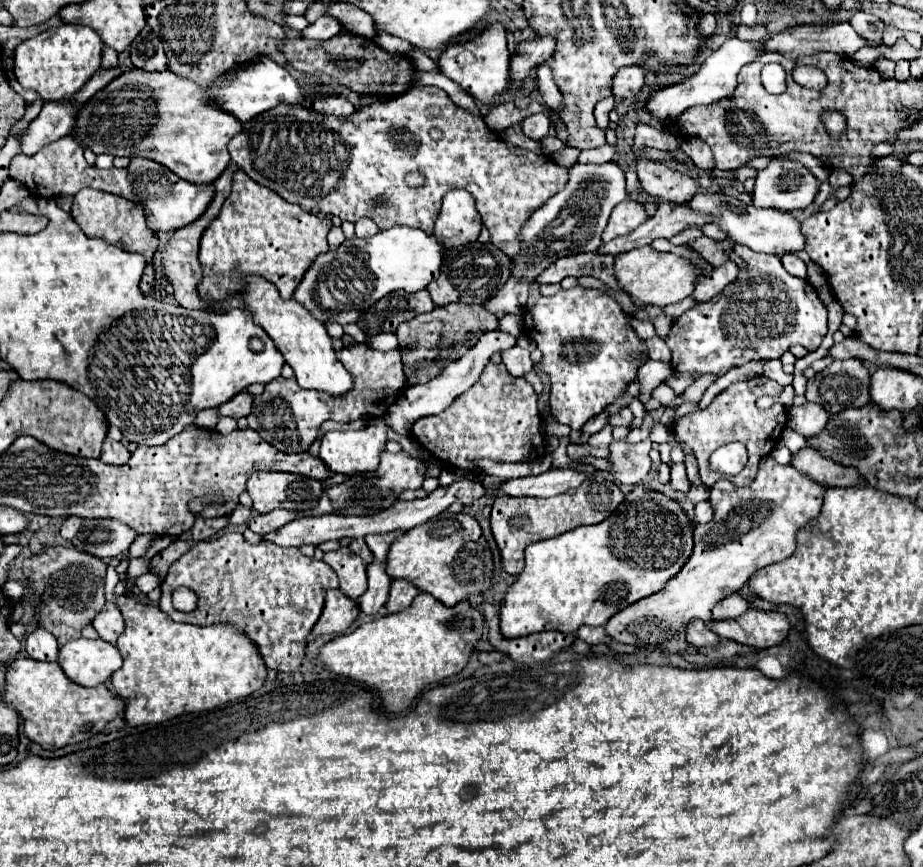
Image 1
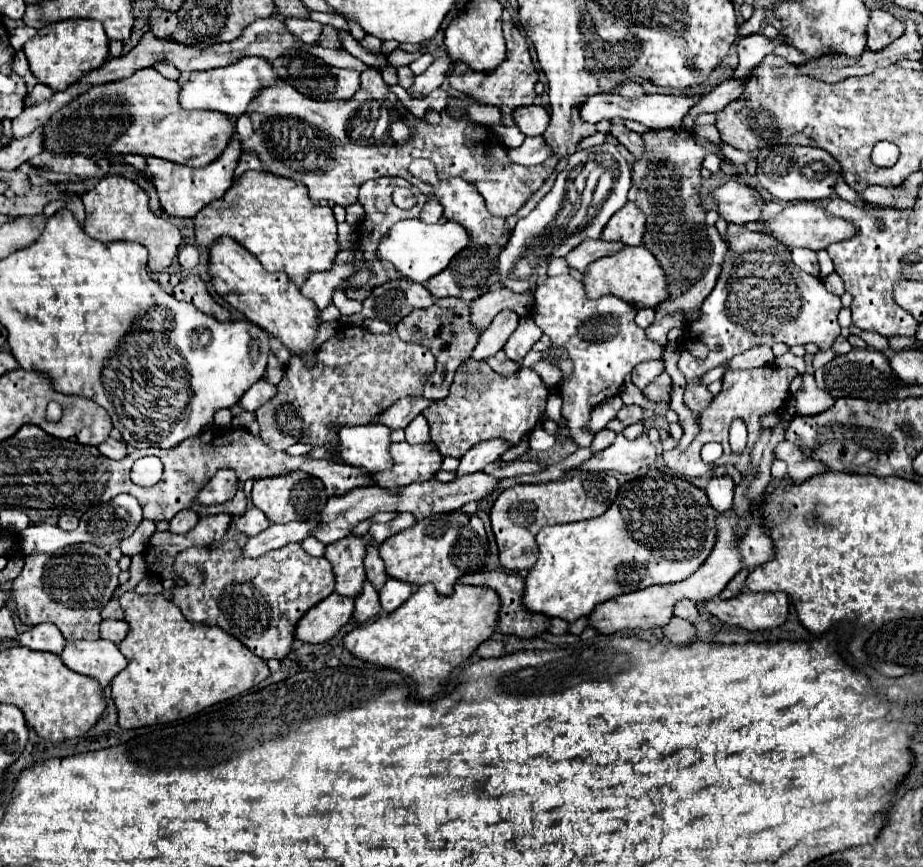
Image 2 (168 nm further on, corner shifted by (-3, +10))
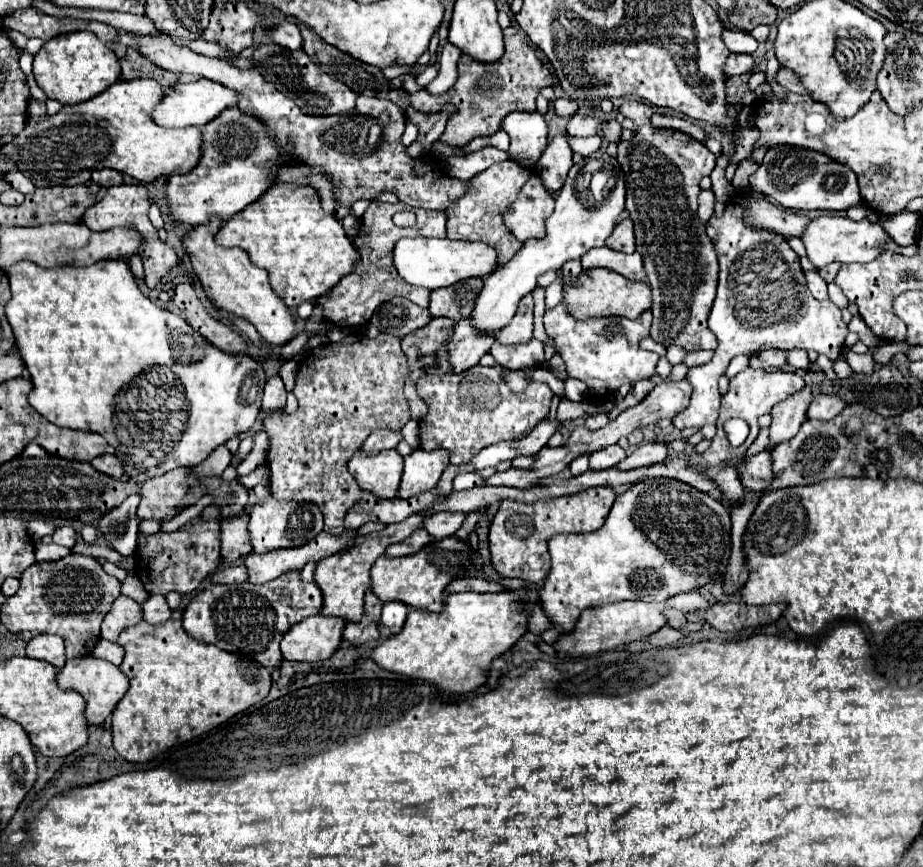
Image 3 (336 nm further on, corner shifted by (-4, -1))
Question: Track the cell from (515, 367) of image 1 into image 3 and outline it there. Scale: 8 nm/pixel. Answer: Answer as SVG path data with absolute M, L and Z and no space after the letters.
M532 339L530 343L520 343L520 345L502 345L494 341L490 347L490 355L496 359L498 365L516 371L522 367L534 367L544 363L544 349L542 341Z

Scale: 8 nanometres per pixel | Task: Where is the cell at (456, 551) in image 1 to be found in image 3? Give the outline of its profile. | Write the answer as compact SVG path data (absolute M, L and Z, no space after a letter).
M446 537L440 541L434 541L432 545L424 547L420 553L412 557L398 557L390 559L382 555L374 567L372 567L372 593L382 601L402 601L408 607L440 613L442 611L442 599L444 599L444 587L452 579L460 577L478 577L482 569L482 557L478 557L466 541L460 541L458 537Z

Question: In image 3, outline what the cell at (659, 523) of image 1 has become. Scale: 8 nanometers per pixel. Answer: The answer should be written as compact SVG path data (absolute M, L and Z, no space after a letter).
M660 477L634 483L626 493L616 497L606 523L598 531L584 535L556 535L550 539L548 549L552 555L552 569L540 591L542 609L548 619L566 633L588 607L624 599L666 601L682 591L704 587L722 577L722 567L726 571L732 551L730 529L730 509L682 481Z

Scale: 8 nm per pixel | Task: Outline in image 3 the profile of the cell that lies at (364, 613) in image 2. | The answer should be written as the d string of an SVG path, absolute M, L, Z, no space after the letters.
M364 615L360 623L348 623L344 627L344 635L342 635L350 645L364 645L364 643L370 643L370 641L376 641L380 637L378 633L378 625L368 617Z

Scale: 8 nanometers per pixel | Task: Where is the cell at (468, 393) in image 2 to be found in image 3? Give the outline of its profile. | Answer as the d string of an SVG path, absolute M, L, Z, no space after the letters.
M476 365L462 375L422 375L416 383L420 399L428 405L428 415L420 421L420 447L426 451L446 449L452 465L472 461L484 447L526 437L542 419L548 417L554 393L546 383L530 381L520 393L510 391L504 381L504 367Z

